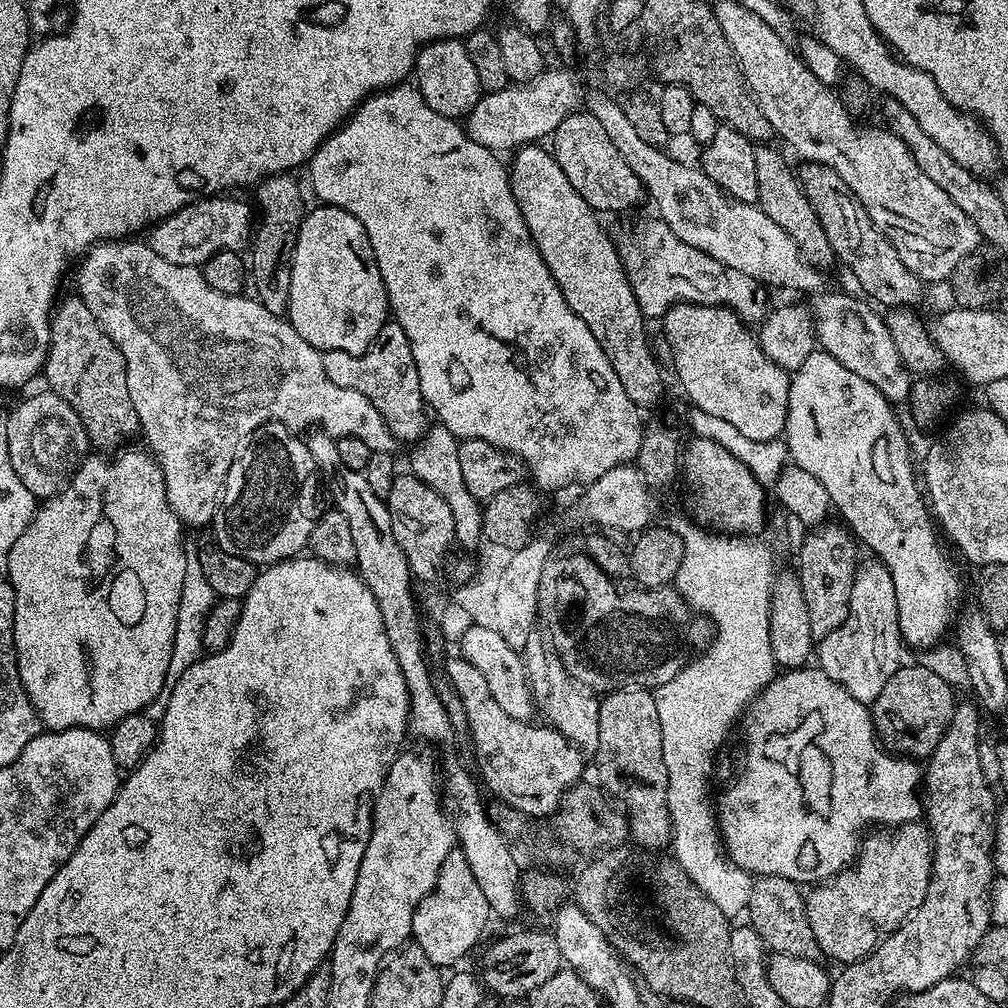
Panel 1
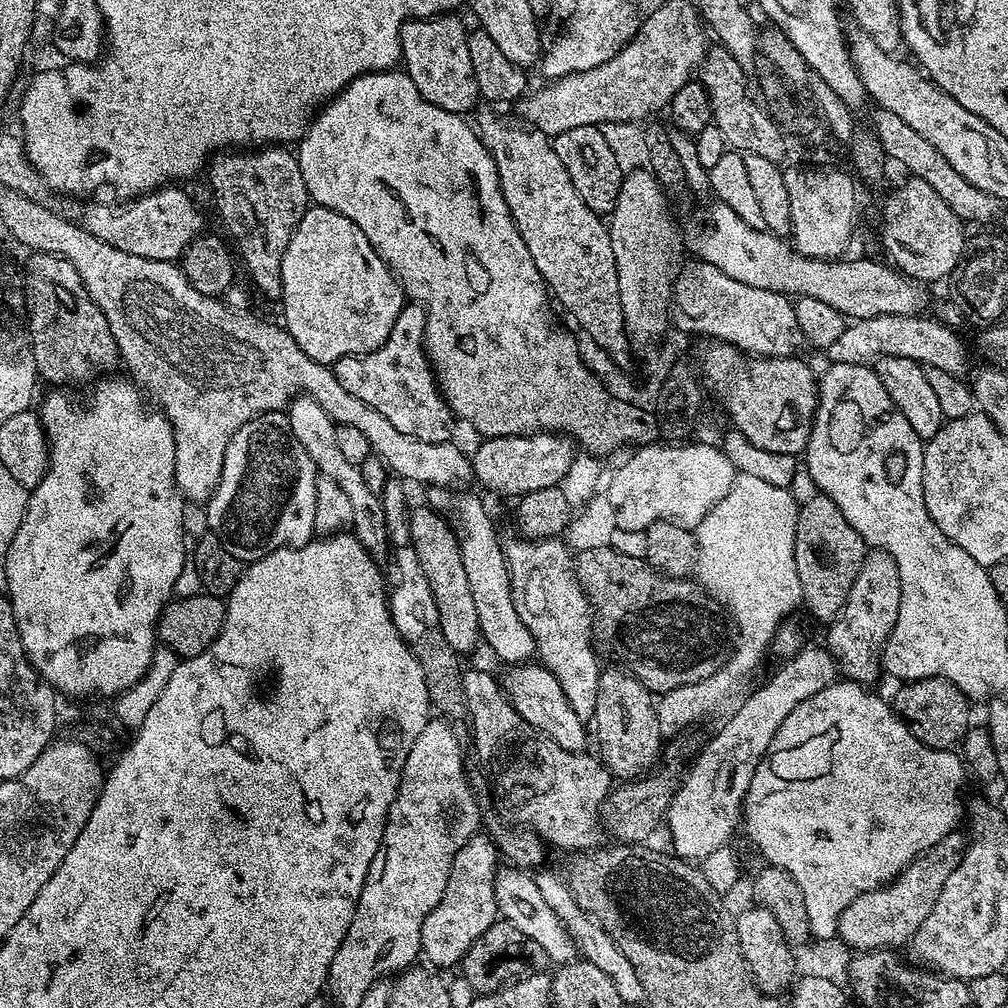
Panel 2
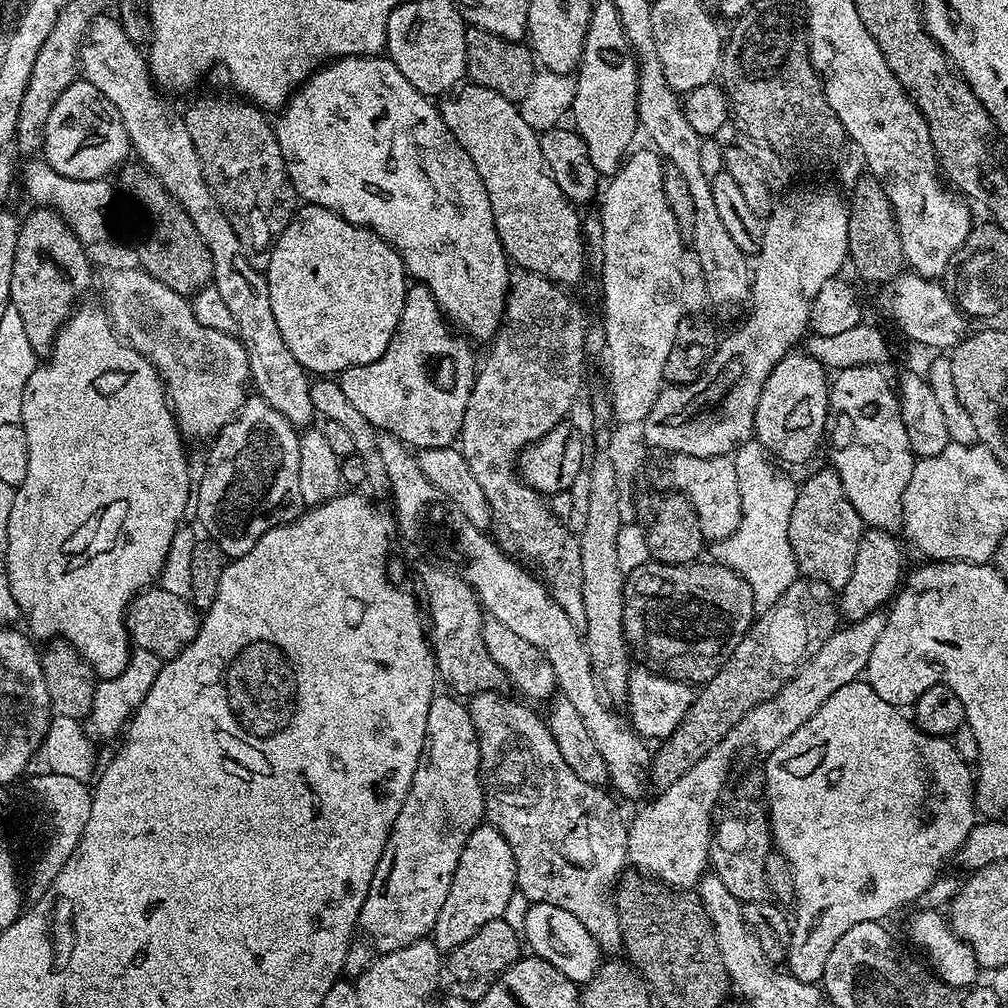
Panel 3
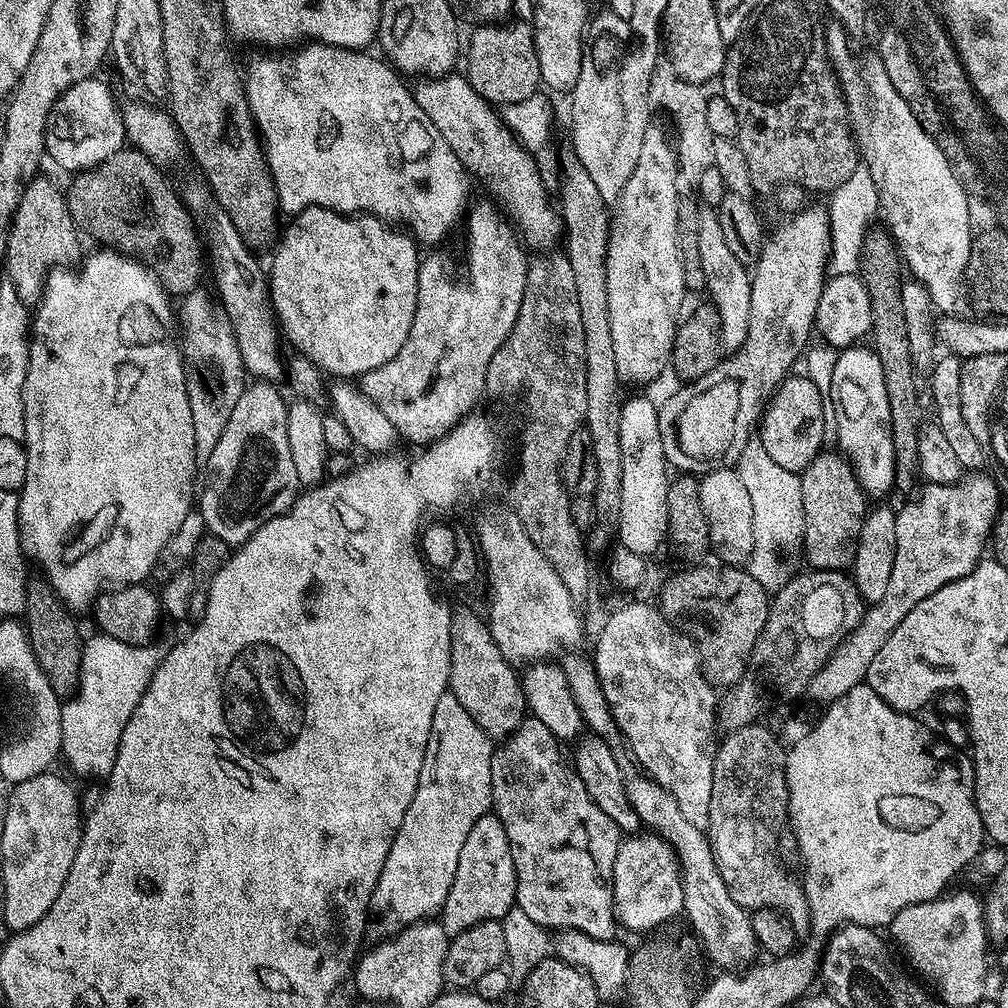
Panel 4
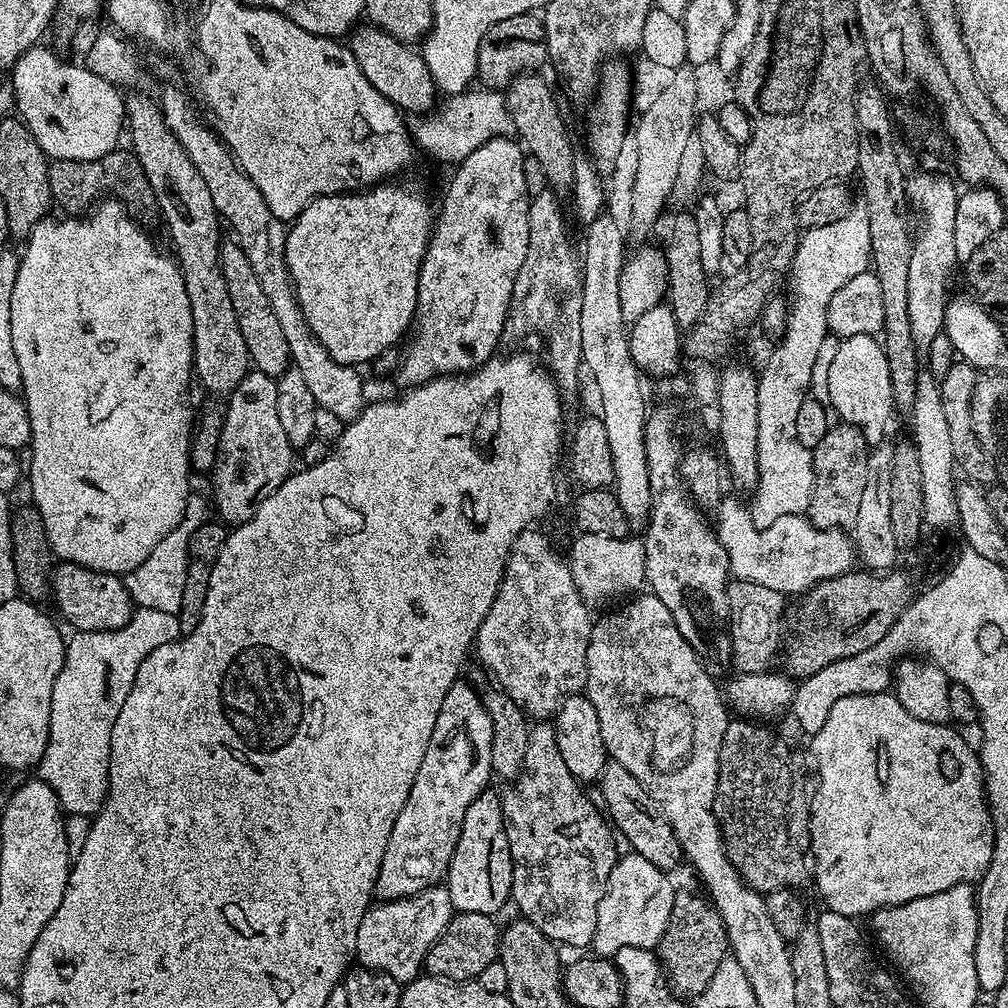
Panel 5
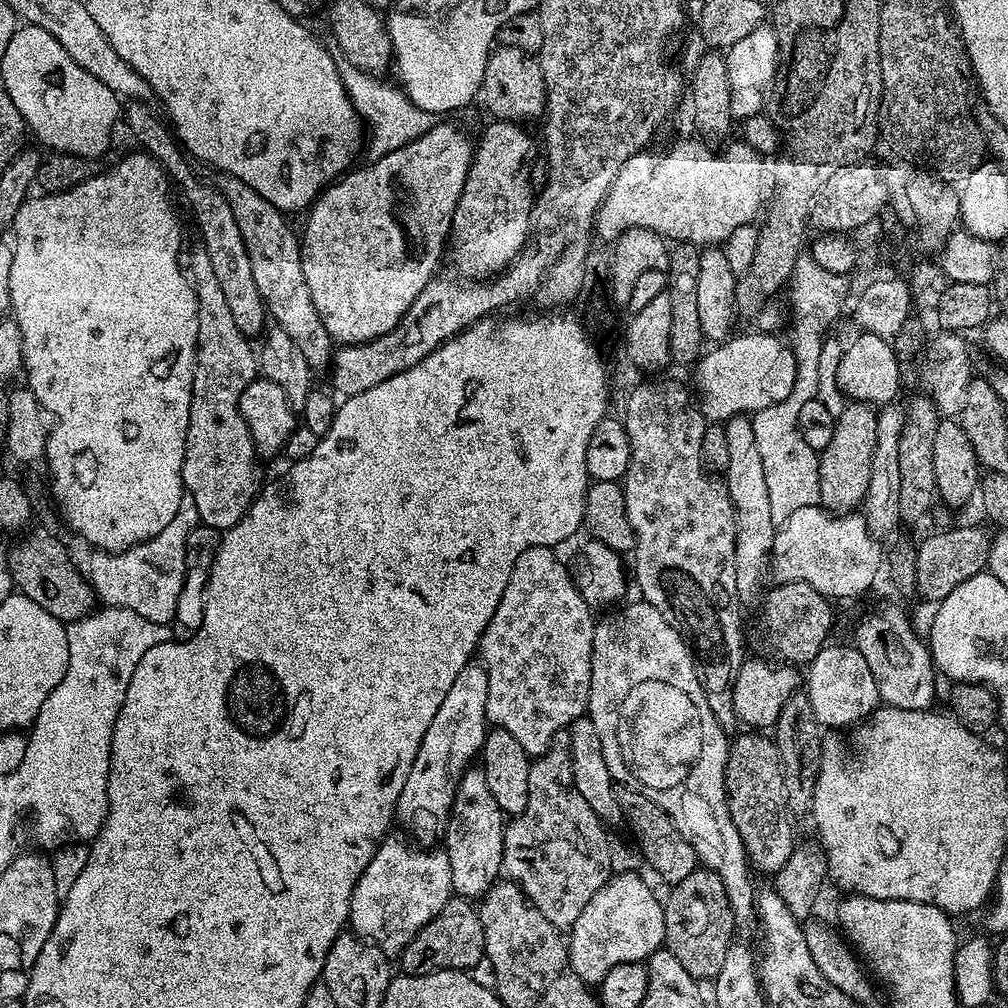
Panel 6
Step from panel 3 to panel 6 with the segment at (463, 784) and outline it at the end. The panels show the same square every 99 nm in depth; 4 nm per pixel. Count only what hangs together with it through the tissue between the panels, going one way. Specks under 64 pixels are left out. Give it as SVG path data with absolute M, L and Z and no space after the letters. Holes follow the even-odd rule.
M469 662L462 666L442 706L438 706L438 714L434 714L434 722L430 722L430 730L426 730L422 746L418 746L414 766L410 766L406 786L402 786L402 794L396 803L395 815L399 823L400 820L404 823L405 830L409 832L407 835L417 845L432 846L435 840L437 843L441 839L448 827L448 816L452 813L456 786L469 765L475 761L472 759L481 755L484 738L490 731L486 714L487 689L488 675L483 663Z

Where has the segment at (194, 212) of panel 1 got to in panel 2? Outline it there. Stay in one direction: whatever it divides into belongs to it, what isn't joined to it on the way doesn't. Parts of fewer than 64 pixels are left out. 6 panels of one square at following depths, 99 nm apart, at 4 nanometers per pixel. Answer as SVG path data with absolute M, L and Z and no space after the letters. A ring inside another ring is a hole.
M161 186L142 196L121 199L121 204L88 204L84 208L82 227L94 238L102 238L102 242L110 242L110 246L118 250L126 250L126 254L138 254L138 258L179 261L198 234L205 231L203 214L196 212L195 202L180 188L183 187Z

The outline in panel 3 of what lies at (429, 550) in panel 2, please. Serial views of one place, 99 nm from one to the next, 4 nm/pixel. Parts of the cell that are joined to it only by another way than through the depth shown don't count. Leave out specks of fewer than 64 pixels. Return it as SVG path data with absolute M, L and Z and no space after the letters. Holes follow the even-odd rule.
M424 564L420 568L420 584L424 587L424 596L428 599L428 612L426 608L426 616L432 619L432 628L430 624L430 647L436 657L436 670L441 681L444 680L449 684L451 691L460 698L471 698L476 695L477 692L491 692L493 690L500 690L505 687L506 677L504 671L498 666L498 662L494 662L494 658L490 658L490 654L486 650L486 642L482 642L482 626L484 625L486 616L480 607L480 600L476 597L476 591L472 589L472 585L464 579L463 575L457 574L456 576L452 572L447 572L444 568L439 568L436 564Z

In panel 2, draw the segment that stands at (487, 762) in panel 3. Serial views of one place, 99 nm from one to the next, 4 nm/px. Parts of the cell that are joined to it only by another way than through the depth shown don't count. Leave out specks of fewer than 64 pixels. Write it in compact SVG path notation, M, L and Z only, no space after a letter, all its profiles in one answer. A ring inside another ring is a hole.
M468 668L464 674L464 689L468 716L472 720L472 740L483 771L490 777L491 787L498 797L498 808L513 825L523 826L540 837L545 845L565 848L568 854L601 847L602 821L600 806L614 787L614 777L595 755L567 752L553 740L536 732L520 717L518 710L504 694L501 681L480 668ZM540 870L535 873L538 890L542 894L542 899L550 906L550 910L554 910L554 914L562 922L562 926L566 926L570 938L576 944L577 953L594 966L598 966L598 970L602 970L602 974L606 974L606 978L610 978L610 982L614 982L618 994L622 994L622 998L629 1006L643 1005L645 998L642 981L638 979L638 974L634 974L634 966L630 966L626 954L622 954L622 950L618 950L614 938L610 938L610 934L606 934L606 930L602 930L602 926L598 926L596 920L591 920L578 906L578 902L574 902L574 894L570 894L561 873L559 876L556 872L544 871Z

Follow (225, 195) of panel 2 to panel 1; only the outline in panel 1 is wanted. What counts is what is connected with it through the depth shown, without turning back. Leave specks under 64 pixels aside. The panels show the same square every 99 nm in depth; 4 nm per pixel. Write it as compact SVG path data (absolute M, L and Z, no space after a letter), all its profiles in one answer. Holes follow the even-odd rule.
M295 175L269 176L255 185L255 207L258 209L258 223L250 241L250 284L256 287L255 299L259 300L270 314L284 316L290 302L290 270L292 255L298 242L300 227L306 215L304 192L295 180Z

